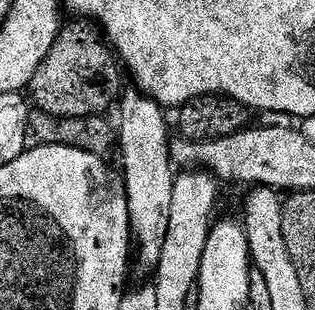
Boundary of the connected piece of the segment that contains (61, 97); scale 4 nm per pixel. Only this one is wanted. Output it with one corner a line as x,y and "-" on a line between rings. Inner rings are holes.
72,19
54,39
54,47
34,71
30,101
36,109
59,117
99,117
117,104
121,96
122,65
99,25
88,19

